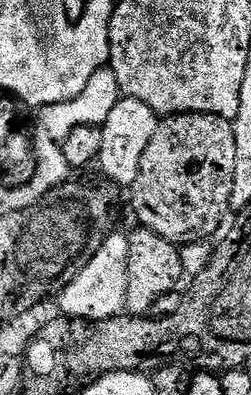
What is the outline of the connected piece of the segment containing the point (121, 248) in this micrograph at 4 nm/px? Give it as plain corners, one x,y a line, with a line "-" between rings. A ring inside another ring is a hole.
118,234
108,236
106,242
98,250
90,253
86,263
64,283
57,296
59,308
63,311
60,313
72,320
108,320
120,315
127,307
128,270
128,237
118,236

